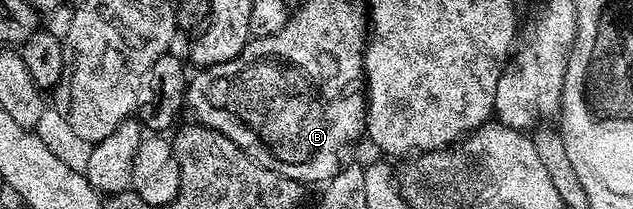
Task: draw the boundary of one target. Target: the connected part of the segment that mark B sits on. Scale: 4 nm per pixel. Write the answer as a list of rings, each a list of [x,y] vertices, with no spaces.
[[[284,25],[279,34],[250,39],[231,62],[194,71],[187,80],[184,107],[193,111],[196,123],[231,138],[259,166],[298,180],[302,186],[321,186],[341,171],[341,151],[360,136],[362,139],[365,132],[365,66],[357,68],[357,58],[331,58],[341,60],[341,64],[331,62],[327,68],[321,66],[319,76],[310,75],[287,56],[287,30]]]

